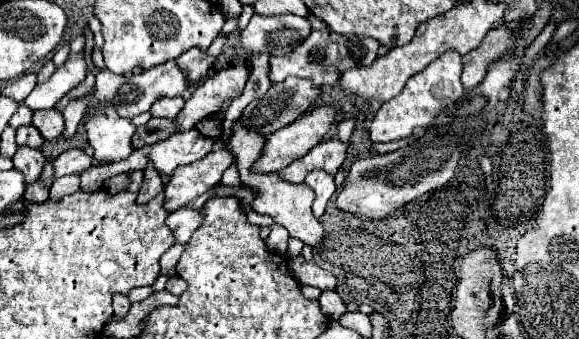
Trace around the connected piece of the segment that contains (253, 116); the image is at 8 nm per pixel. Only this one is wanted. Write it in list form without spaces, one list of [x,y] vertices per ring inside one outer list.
[[[289,76],[285,82],[281,84],[271,84],[271,88],[267,90],[265,96],[261,96],[259,100],[253,100],[245,110],[243,110],[243,122],[245,126],[249,126],[251,130],[269,136],[271,132],[295,122],[301,114],[305,114],[305,110],[309,106],[315,104],[317,96],[323,92],[323,88],[317,88],[311,80],[305,78],[297,78],[297,76]]]

